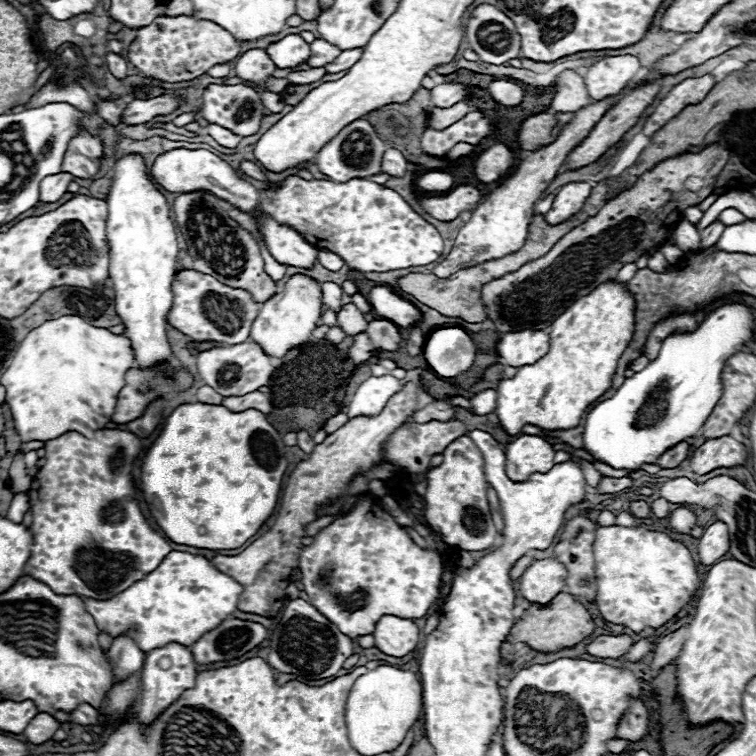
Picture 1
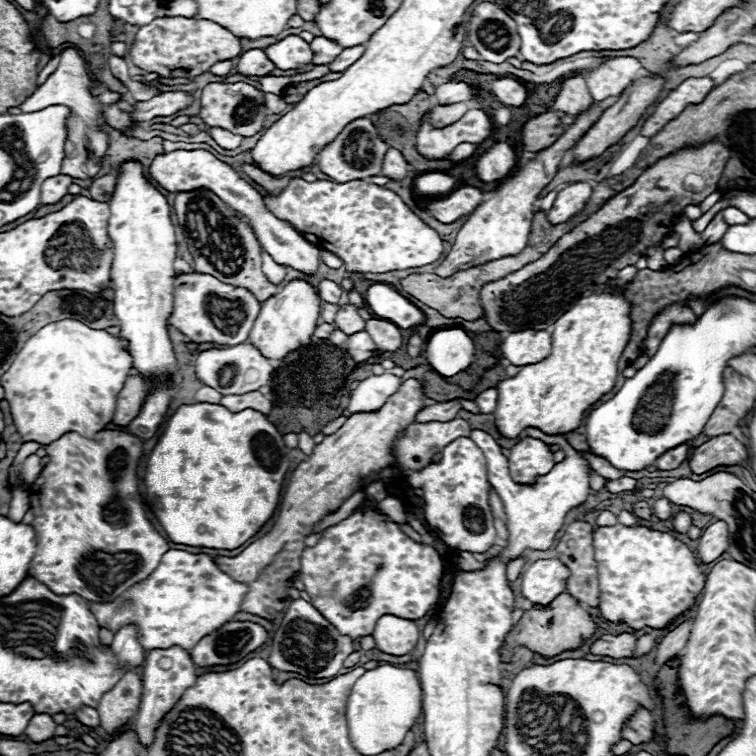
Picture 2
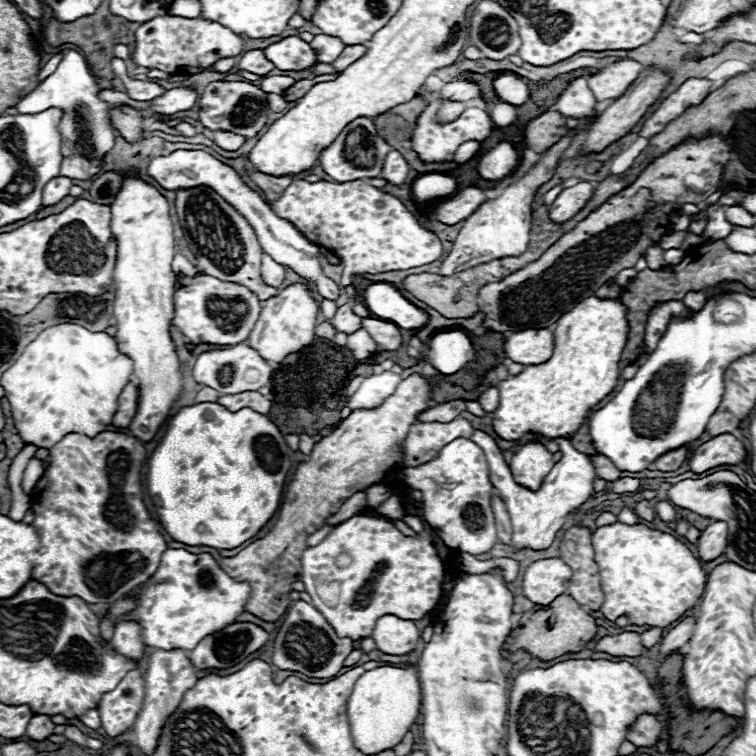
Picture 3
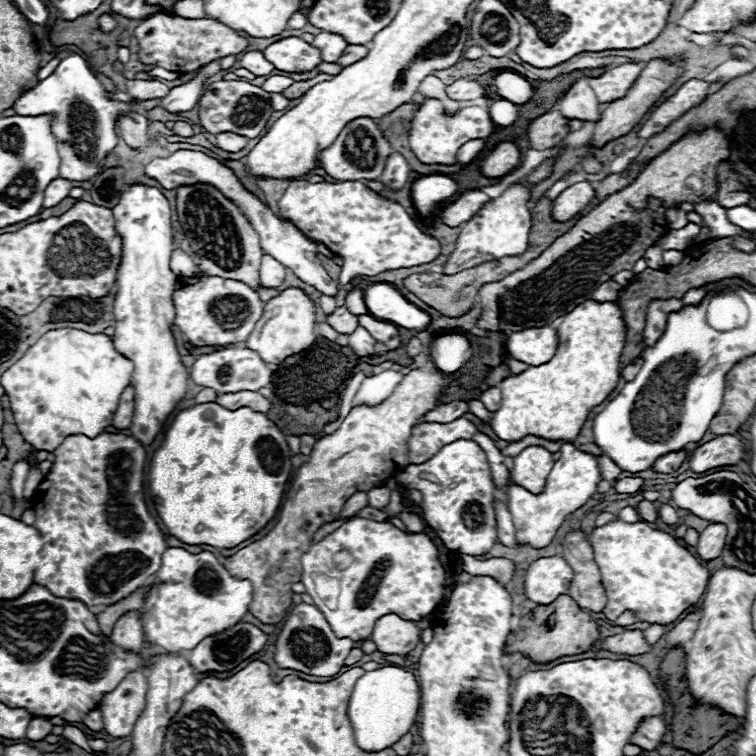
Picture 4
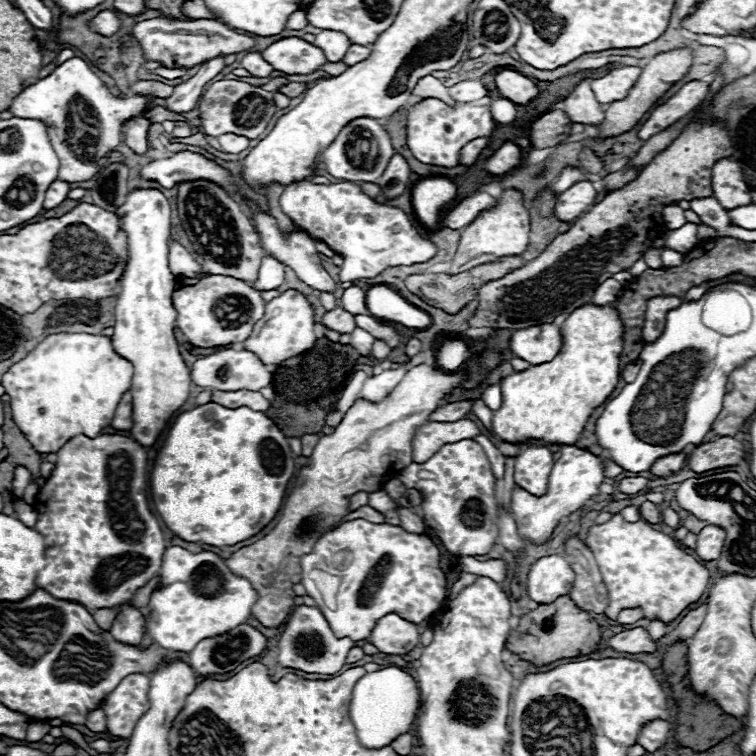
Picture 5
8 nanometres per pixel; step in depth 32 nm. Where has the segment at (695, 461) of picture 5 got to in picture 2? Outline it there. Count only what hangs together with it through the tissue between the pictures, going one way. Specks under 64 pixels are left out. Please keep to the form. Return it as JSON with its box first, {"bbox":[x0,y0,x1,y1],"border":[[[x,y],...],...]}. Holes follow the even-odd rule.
{"bbox":[690,434,748,474],"border":[[[722,434],[710,438],[698,446],[690,456],[690,470],[694,474],[704,474],[716,466],[736,466],[748,458],[746,446],[738,442],[732,434]]]}

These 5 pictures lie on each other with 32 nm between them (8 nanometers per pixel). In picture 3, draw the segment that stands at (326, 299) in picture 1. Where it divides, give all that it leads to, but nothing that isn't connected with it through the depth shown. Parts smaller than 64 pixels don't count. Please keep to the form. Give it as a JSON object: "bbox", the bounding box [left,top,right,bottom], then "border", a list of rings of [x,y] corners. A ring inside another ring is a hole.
{"bbox":[148,150,340,300],"border":[[[176,150],[168,156],[158,156],[148,164],[148,176],[156,178],[158,184],[166,190],[178,190],[178,188],[192,188],[192,186],[210,186],[214,188],[224,200],[228,200],[254,228],[258,242],[262,246],[262,250],[266,254],[270,254],[278,264],[292,268],[298,276],[302,276],[306,282],[314,284],[320,292],[320,296],[336,300],[340,294],[340,286],[330,280],[322,268],[320,268],[320,250],[318,244],[306,240],[306,236],[302,232],[298,232],[294,228],[294,224],[290,224],[288,220],[278,218],[270,206],[260,198],[260,194],[256,194],[254,190],[250,190],[240,176],[226,164],[222,164],[220,160],[216,160],[214,156],[202,152],[202,150]]]}

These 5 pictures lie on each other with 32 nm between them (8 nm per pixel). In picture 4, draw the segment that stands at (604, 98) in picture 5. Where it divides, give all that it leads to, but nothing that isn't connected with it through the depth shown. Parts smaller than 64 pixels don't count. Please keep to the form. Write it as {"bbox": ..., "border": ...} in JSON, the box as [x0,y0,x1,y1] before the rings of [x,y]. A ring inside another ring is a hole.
{"bbox":[590,64,640,102],"border":[[[620,64],[616,68],[608,68],[600,78],[590,78],[590,88],[594,90],[598,102],[614,102],[626,96],[640,72],[640,64]]]}

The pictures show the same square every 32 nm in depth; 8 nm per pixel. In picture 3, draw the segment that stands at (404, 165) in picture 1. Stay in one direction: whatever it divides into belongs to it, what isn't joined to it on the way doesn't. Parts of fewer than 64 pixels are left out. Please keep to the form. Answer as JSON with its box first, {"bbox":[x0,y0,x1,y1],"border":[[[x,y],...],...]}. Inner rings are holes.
{"bbox":[382,150,410,186],"border":[[[392,150],[386,160],[384,160],[384,168],[382,168],[382,178],[388,182],[388,184],[394,184],[394,186],[402,186],[408,178],[408,172],[410,172],[410,166],[408,162],[404,160],[404,156],[398,152],[398,150]]]}

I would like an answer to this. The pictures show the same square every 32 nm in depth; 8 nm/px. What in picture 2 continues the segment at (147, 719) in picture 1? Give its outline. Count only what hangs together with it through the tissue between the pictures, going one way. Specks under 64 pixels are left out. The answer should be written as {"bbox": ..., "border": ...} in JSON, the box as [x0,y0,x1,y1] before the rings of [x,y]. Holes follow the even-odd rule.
{"bbox":[134,646,196,746],"border":[[[172,646],[172,648],[158,648],[158,650],[150,650],[144,662],[144,672],[142,672],[142,680],[144,680],[144,694],[142,694],[142,704],[140,710],[134,718],[134,730],[138,732],[138,742],[142,746],[150,746],[154,742],[154,732],[158,728],[158,724],[162,722],[162,716],[166,716],[166,712],[170,712],[170,708],[174,708],[174,704],[178,704],[178,700],[182,698],[182,692],[186,688],[192,688],[196,684],[196,666],[190,658],[190,654],[180,648],[180,646]]]}

